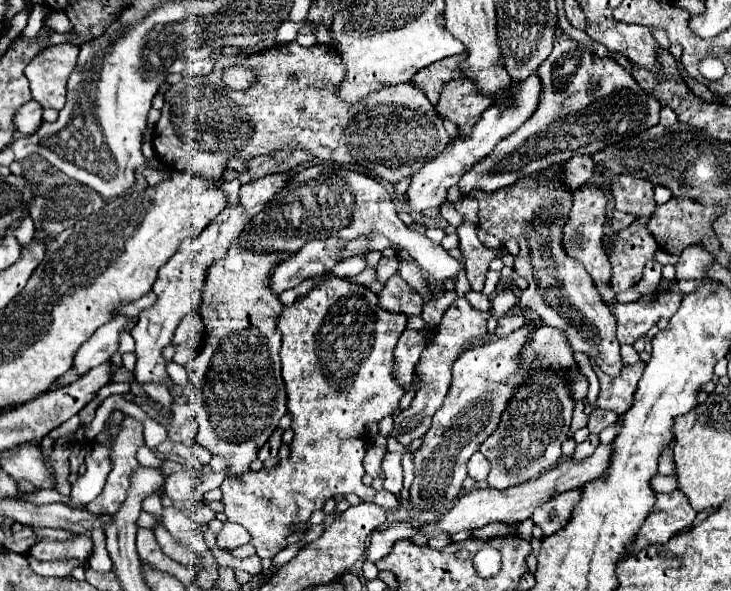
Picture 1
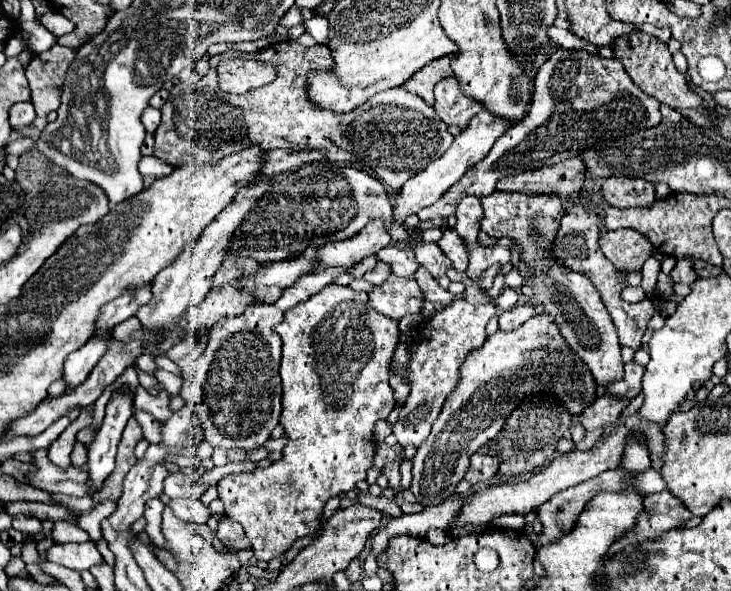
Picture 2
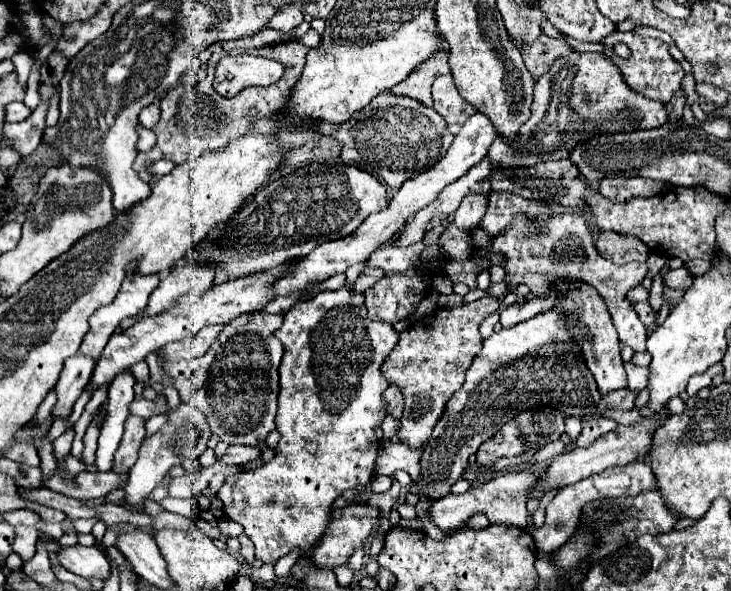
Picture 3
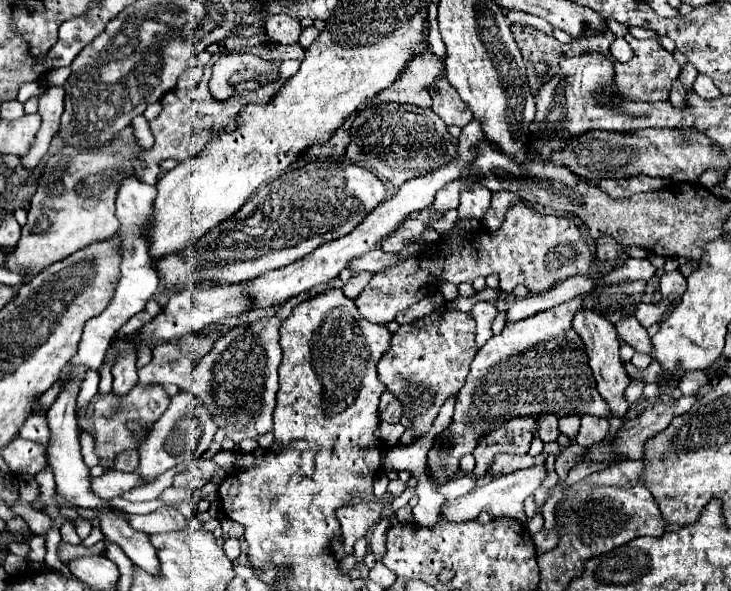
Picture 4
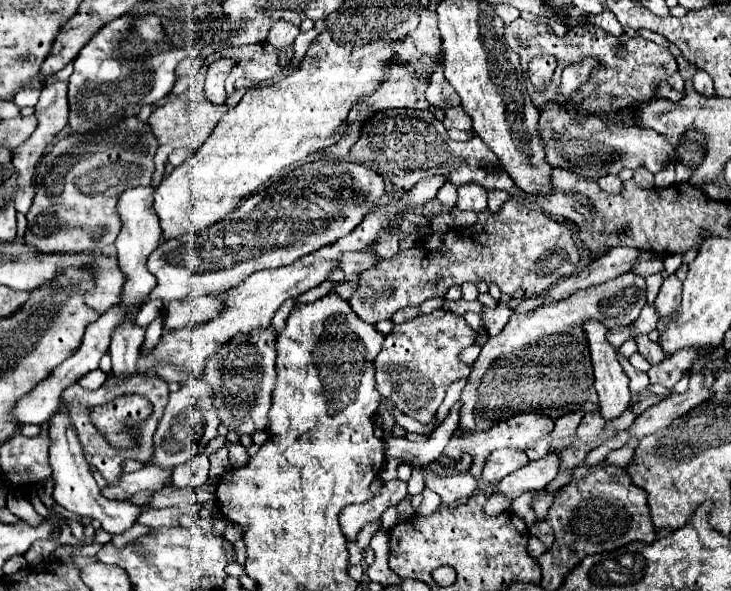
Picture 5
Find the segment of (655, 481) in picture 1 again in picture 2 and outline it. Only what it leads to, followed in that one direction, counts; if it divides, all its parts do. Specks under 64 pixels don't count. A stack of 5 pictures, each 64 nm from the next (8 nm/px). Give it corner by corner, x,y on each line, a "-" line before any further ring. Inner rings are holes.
648,470
646,474
640,474
636,478
636,490
640,490
642,494
652,494
652,492
664,492
666,484
660,478
660,474
656,470

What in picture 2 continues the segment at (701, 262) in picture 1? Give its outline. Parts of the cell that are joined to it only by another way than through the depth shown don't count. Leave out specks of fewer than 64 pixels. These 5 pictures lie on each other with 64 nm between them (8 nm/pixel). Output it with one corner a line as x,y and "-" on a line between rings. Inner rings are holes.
682,258
678,260
678,264
674,266
674,270
670,272
670,278
674,284
684,282
684,284
692,284
696,280
696,272
692,270
692,260
690,258

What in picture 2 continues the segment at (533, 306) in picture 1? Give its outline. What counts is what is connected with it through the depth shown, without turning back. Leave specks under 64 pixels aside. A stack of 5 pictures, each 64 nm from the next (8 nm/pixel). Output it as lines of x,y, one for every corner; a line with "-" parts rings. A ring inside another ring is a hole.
494,192
482,198
484,218
482,230
499,239
500,236
512,236
524,248
524,262
536,270
534,282
528,284
530,298
542,306
548,314
554,316
562,336
570,348
582,356
588,370
600,386
608,386
624,378
624,364
620,358
618,334
612,318
608,316
606,306
600,300
594,284
582,274
574,274
552,258
550,242
556,236
556,226
562,218
562,200
558,196
524,196
518,192

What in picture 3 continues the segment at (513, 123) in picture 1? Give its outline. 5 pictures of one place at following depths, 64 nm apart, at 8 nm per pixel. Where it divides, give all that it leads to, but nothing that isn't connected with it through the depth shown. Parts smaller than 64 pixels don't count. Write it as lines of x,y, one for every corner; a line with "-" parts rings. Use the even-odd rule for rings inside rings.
476,112
474,116
470,116
468,122
458,132
458,136
454,138
454,144
450,146
448,154
442,160
438,160
430,170
406,180
400,186
400,190
396,192
396,196
388,202
388,208
368,216
360,224
360,228
356,228
356,232
352,232
350,236
344,236
344,238
338,238
338,240
324,242
324,244
316,246
308,256
304,256
302,260
294,262
294,268
274,282
274,296
278,298
278,296
304,292
308,286
312,286
316,282
324,282
330,276
344,272
352,264
364,262
376,248
388,244
392,240
392,236
396,236
396,232
406,224
406,218
414,216
418,210
422,210
424,206
432,204
440,190
444,190
448,184
452,184
454,180
464,176
474,164
478,164
486,156
486,150
490,148
494,138
496,138
496,132
494,132
490,120
484,114

